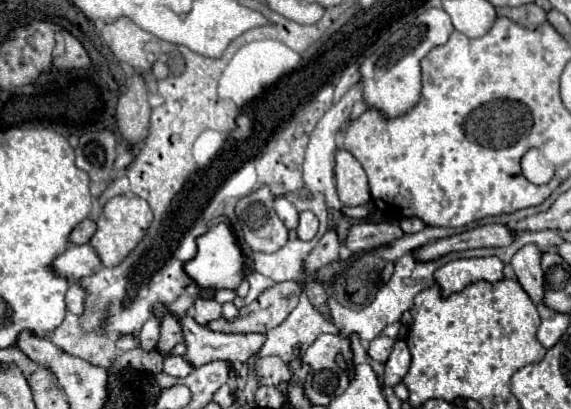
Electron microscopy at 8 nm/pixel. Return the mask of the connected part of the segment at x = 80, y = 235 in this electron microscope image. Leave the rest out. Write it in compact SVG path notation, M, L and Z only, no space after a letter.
M86 218L86 220L82 220L82 222L72 230L70 242L72 242L72 244L88 244L94 232L96 232L96 224L94 224L90 218Z

